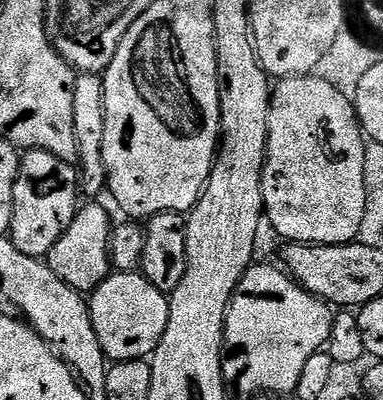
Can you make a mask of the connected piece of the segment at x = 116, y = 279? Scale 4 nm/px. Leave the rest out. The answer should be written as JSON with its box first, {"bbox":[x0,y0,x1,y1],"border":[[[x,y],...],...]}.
{"bbox":[88,273,170,361],"border":[[[114,273],[89,296],[88,306],[90,320],[96,329],[96,337],[102,346],[102,354],[110,361],[128,361],[129,359],[146,359],[153,356],[164,329],[168,329],[170,300],[167,292],[156,289],[141,273]]]}

